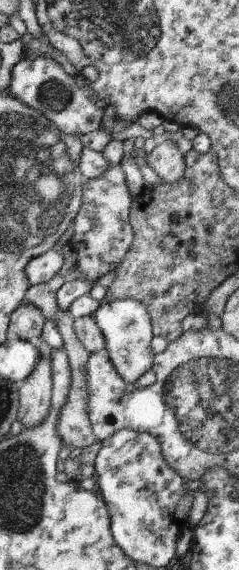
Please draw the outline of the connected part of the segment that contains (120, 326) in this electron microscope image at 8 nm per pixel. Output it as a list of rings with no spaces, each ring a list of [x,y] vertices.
[[[134,298],[106,302],[100,304],[100,308],[94,312],[94,318],[105,336],[105,349],[109,352],[113,366],[126,384],[135,384],[144,372],[150,370],[154,358],[150,350],[153,324],[150,324],[145,304]]]

